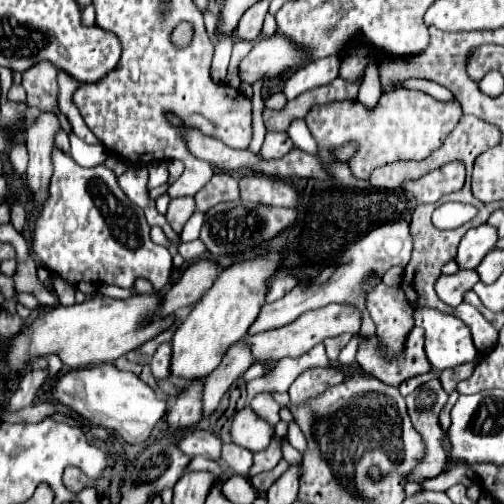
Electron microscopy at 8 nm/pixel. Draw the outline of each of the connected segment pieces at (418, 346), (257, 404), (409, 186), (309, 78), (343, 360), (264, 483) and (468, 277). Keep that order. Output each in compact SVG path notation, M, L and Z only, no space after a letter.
M413 327L405 339L405 347L399 355L389 357L383 351L381 339L377 339L377 333L371 337L363 337L357 333L359 339L359 355L357 363L361 369L377 379L381 379L387 385L399 385L409 377L421 375L431 371L429 361L425 359L423 351L423 331L421 327Z
M257 393L257 395L251 399L251 409L257 411L257 415L261 415L267 423L277 425L281 405L273 399L273 393Z
M452 161L427 175L419 181L407 181L403 187L415 195L419 203L439 201L443 195L459 191L465 182L466 169L462 162Z
M331 55L325 59L311 61L303 67L299 67L283 85L281 93L287 95L287 99L295 99L303 91L321 87L331 83L335 77L339 77L339 67L341 67L341 55Z
M353 337L353 339L343 347L343 351L341 351L341 355L339 355L339 365L341 365L341 367L351 365L351 363L355 361L355 353L357 353L357 339Z
M283 459L273 471L265 471L265 473L259 473L259 475L255 475L255 477L251 477L251 485L257 489L257 491L267 491L267 487L271 487L271 483L275 481L275 479L279 479L279 475L285 471L289 467L289 463Z
M457 271L453 275L441 275L435 283L435 291L437 295L449 303L451 307L457 307L463 301L463 293L473 289L473 285L477 283L477 273L475 271Z

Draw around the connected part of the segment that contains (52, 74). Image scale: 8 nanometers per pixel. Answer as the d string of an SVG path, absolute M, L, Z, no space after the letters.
M37 63L29 71L23 71L21 85L27 91L27 103L37 105L41 111L55 111L65 133L71 131L67 119L57 109L57 69L49 63Z

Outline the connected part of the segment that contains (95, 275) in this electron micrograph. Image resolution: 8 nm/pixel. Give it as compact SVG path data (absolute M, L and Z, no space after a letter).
M59 149L51 157L53 175L49 197L42 206L31 235L31 251L35 259L63 275L65 281L111 283L133 287L135 279L147 279L157 291L169 283L173 269L167 247L157 245L149 237L149 223L143 209L133 205L117 185L111 169L97 165L91 169L79 167L69 155Z

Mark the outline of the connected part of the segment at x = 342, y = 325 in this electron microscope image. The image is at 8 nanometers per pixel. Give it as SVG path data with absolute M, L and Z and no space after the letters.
M327 305L315 311L307 311L303 313L299 319L295 319L293 323L273 329L273 331L265 331L265 333L257 333L257 335L249 335L249 343L253 345L253 355L257 361L265 361L265 359L283 359L283 357L299 357L303 353L307 353L313 345L329 339L329 337L337 337L341 333L357 333L361 327L361 319L359 319L359 311L351 305Z

